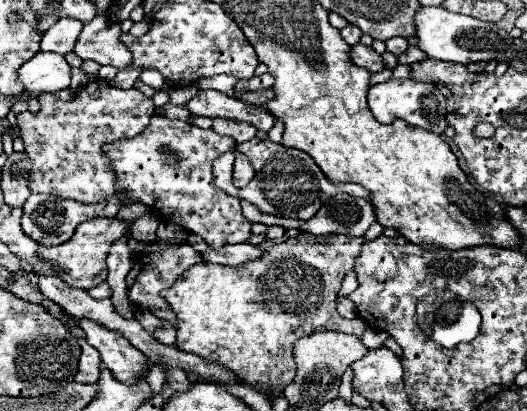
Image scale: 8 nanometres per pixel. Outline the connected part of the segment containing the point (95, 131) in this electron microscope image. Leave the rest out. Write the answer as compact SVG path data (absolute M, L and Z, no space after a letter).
M95 80L71 102L61 102L55 94L39 94L39 104L41 110L37 114L29 110L17 114L25 154L31 160L29 190L33 194L41 192L73 198L83 204L95 204L115 194L115 172L101 148L109 142L133 138L143 132L156 110L152 100L137 88L121 90L105 80Z

